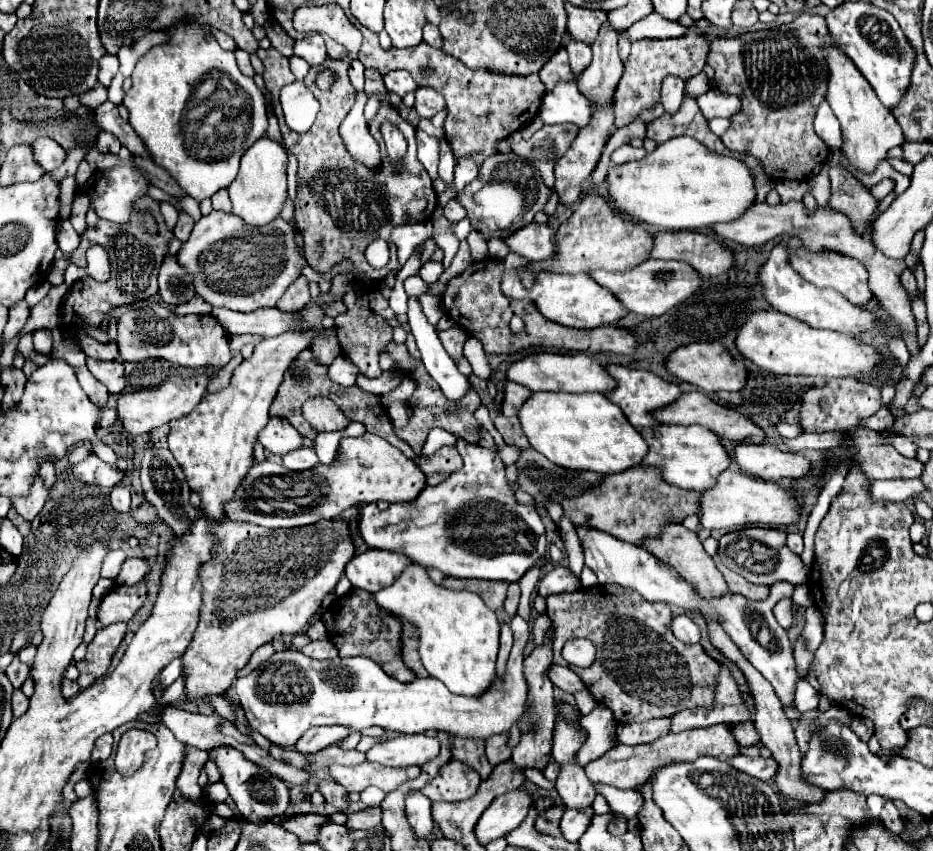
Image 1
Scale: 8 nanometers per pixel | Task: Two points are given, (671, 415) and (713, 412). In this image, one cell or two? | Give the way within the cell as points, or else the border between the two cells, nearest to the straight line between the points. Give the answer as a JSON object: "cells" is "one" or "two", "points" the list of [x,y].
{"cells":"one","points":[[692,415]]}

